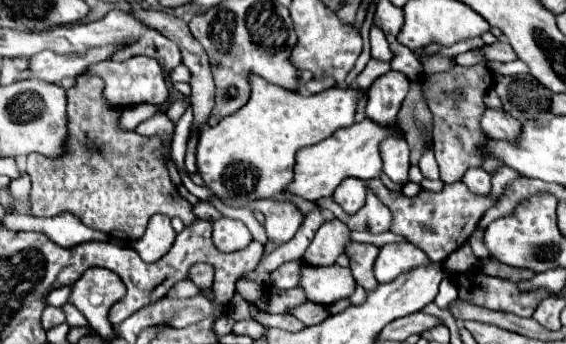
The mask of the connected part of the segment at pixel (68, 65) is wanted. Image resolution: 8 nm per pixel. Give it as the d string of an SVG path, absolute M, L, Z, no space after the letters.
M104 47L104 49L90 49L86 57L60 57L52 51L42 51L30 59L28 71L32 73L34 79L46 81L46 83L60 83L64 77L74 77L80 75L88 65L104 61L110 57L114 47Z

